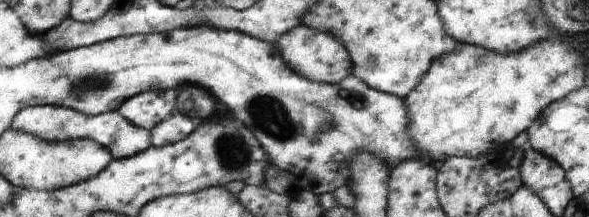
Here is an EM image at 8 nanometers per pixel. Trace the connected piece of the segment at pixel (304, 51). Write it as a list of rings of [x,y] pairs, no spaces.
[[[299,24],[289,33],[277,38],[273,46],[279,50],[287,66],[303,78],[325,84],[337,84],[352,74],[352,57],[333,34]]]

